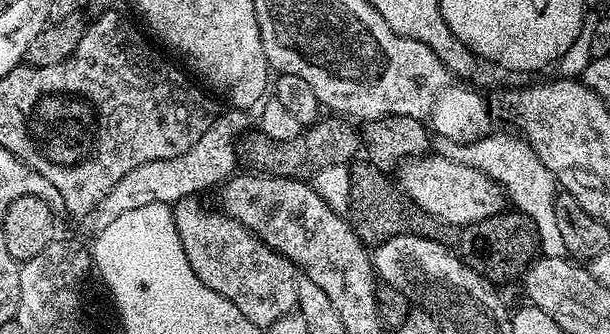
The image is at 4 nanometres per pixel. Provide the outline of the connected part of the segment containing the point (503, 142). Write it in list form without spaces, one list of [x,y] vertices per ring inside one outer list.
[[[496,132],[484,135],[480,139],[475,139],[469,143],[462,143],[449,140],[448,137],[436,135],[432,139],[432,151],[443,158],[456,160],[469,167],[475,167],[483,174],[490,176],[500,186],[504,187],[510,203],[520,213],[531,219],[539,232],[553,232],[553,224],[549,222],[547,216],[541,218],[541,206],[551,204],[551,194],[553,194],[552,173],[548,166],[541,163],[540,157],[526,139],[520,135],[495,134]]]

